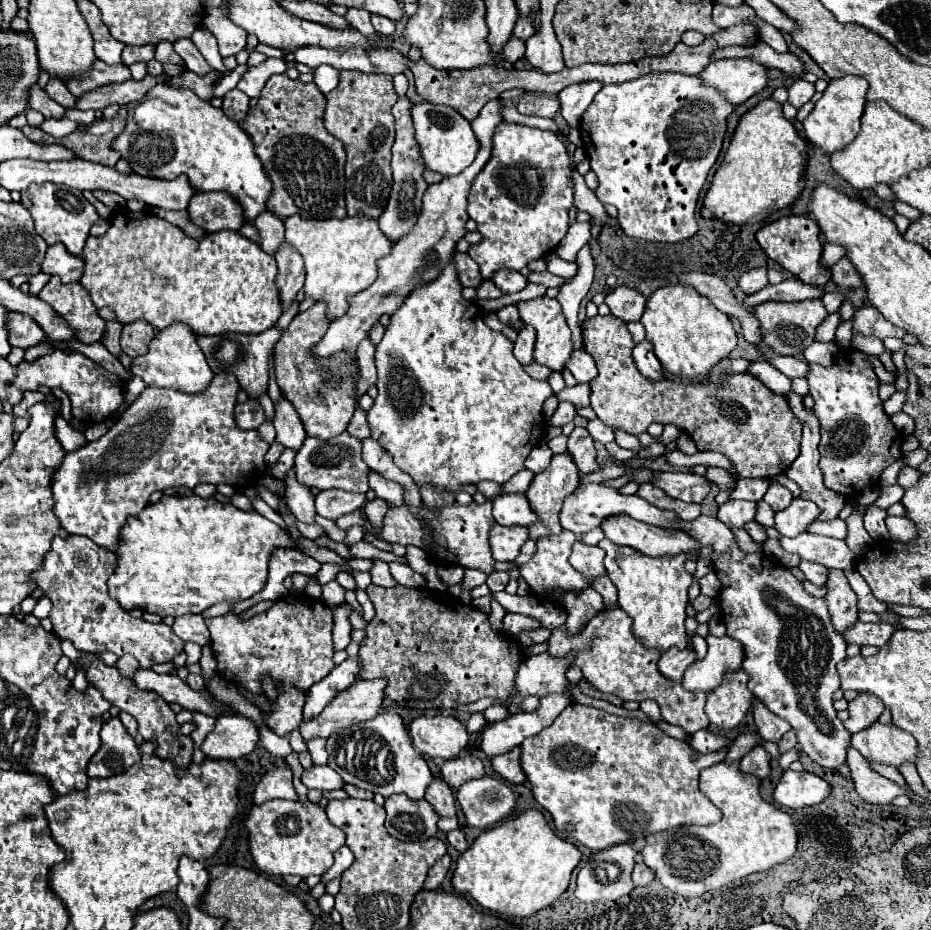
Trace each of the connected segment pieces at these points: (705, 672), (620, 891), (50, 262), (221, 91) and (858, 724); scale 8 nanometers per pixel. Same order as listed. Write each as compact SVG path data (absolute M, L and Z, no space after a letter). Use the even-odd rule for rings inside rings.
M706 636L706 642L708 642L706 658L700 662L694 662L686 670L682 684L688 690L698 688L708 694L712 688L716 688L722 682L726 670L740 670L744 662L744 646L742 642L728 636L722 636L722 638Z
M618 844L608 850L596 852L578 872L578 886L574 892L576 898L582 902L600 902L600 900L618 900L626 896L634 888L630 874L636 864L636 856L638 854L632 850L630 844Z
M62 244L48 246L46 258L42 262L42 272L60 276L62 284L76 282L82 276L82 258L68 254Z
M238 65L229 75L224 75L216 86L213 96L222 98L228 91L235 88L248 68L248 65Z
M858 694L858 698L850 702L848 712L850 712L850 718L844 722L844 728L850 734L856 734L860 730L870 728L884 712L884 706L882 702L878 702L878 698L872 698L870 694Z

